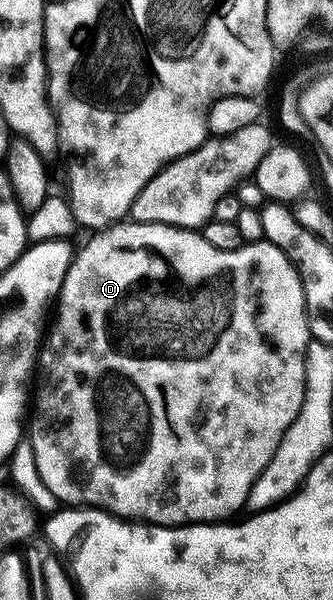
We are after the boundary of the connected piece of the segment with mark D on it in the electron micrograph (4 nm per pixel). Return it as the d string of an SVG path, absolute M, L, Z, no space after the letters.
M135 222L109 224L89 236L92 237L73 255L70 270L60 287L54 319L40 350L38 375L34 380L36 413L33 416L31 413L32 433L29 436L27 433L26 440L34 450L34 463L38 465L38 474L42 474L42 482L46 482L46 490L64 506L84 505L125 520L161 524L167 528L181 524L214 524L235 517L232 515L247 505L254 482L262 470L266 470L270 458L274 458L274 450L278 450L290 422L294 422L298 410L302 410L304 355L310 333L298 270L278 246L265 239L245 242L238 250L223 252L214 250L199 231Z

